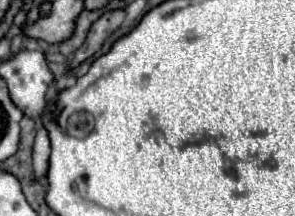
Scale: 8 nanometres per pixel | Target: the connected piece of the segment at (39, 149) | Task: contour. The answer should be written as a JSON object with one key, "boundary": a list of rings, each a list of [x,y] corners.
{"boundary":[[[40,127],[38,133],[36,133],[36,141],[34,141],[34,171],[36,171],[36,177],[38,177],[40,181],[44,181],[44,177],[46,177],[48,157],[50,157],[48,135],[46,135],[46,131]]]}

